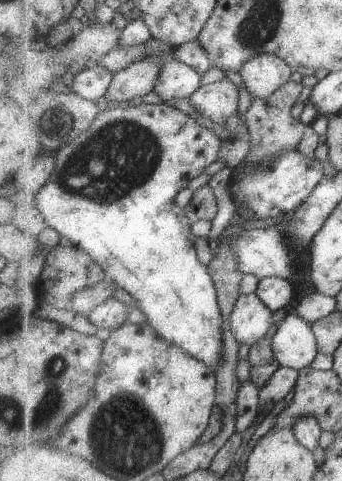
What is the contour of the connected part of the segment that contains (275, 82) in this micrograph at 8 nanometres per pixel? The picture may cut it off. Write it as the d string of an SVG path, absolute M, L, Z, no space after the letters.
M271 53L260 54L249 61L241 72L251 95L262 99L277 93L293 74L294 68L286 60Z

